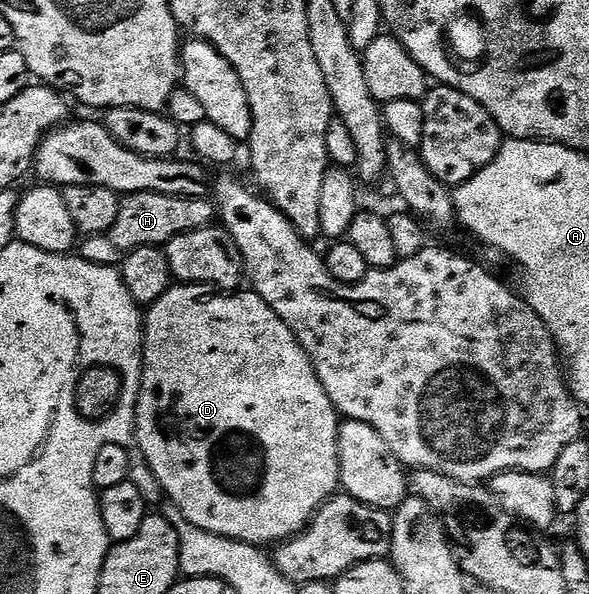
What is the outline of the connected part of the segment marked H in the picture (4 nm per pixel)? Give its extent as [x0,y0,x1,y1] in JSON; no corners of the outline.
[79,193,215,267]

